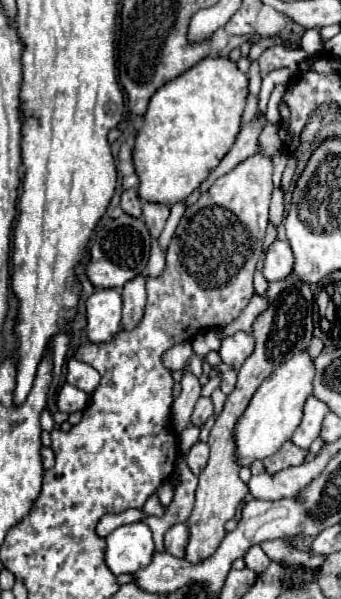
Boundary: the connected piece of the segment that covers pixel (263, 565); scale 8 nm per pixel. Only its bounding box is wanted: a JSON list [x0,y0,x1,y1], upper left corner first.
[243,546,271,576]

